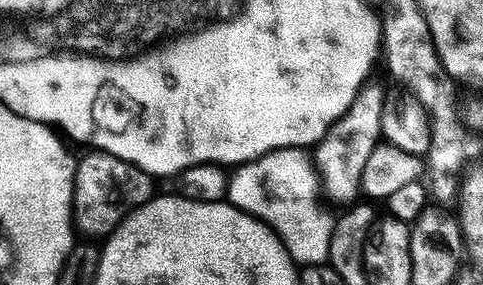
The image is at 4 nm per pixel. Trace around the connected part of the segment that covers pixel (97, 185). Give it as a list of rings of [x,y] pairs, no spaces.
[[[87,151],[84,153],[87,154],[83,158],[81,156],[78,158],[75,167],[75,186],[73,187],[73,195],[71,196],[73,225],[78,232],[80,229],[87,236],[84,238],[106,239],[123,222],[124,217],[128,213],[132,213],[139,205],[144,205],[147,201],[151,200],[153,196],[153,190],[151,190],[153,178],[144,169],[138,169],[133,163],[129,163],[112,153],[104,153],[102,151]]]

